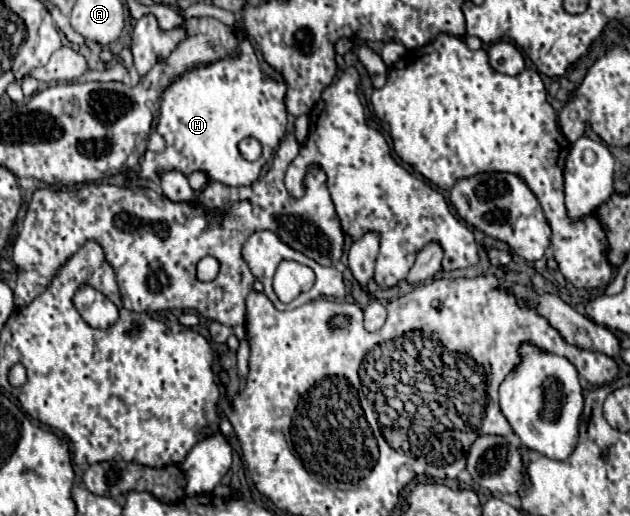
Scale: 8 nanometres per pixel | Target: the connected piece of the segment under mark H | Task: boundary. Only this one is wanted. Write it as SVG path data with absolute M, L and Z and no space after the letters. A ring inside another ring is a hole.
M248 39L240 43L238 57L210 63L208 67L196 67L184 73L164 95L160 97L160 117L156 131L164 137L164 153L148 151L134 177L156 181L160 171L178 169L184 175L192 171L204 171L208 179L228 186L248 186L260 177L260 169L274 155L280 139L286 133L288 113L284 111L284 83L264 79L254 47ZM254 137L262 143L262 157L254 163L242 159L238 153L238 141Z

